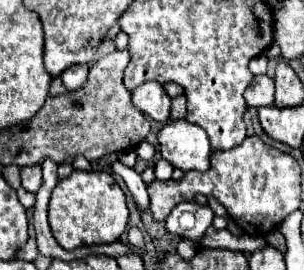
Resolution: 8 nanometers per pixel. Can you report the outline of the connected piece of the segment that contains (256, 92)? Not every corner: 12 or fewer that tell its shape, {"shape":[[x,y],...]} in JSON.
{"shape":[[268,75],[252,79],[244,91],[248,107],[274,103],[274,81]]}

